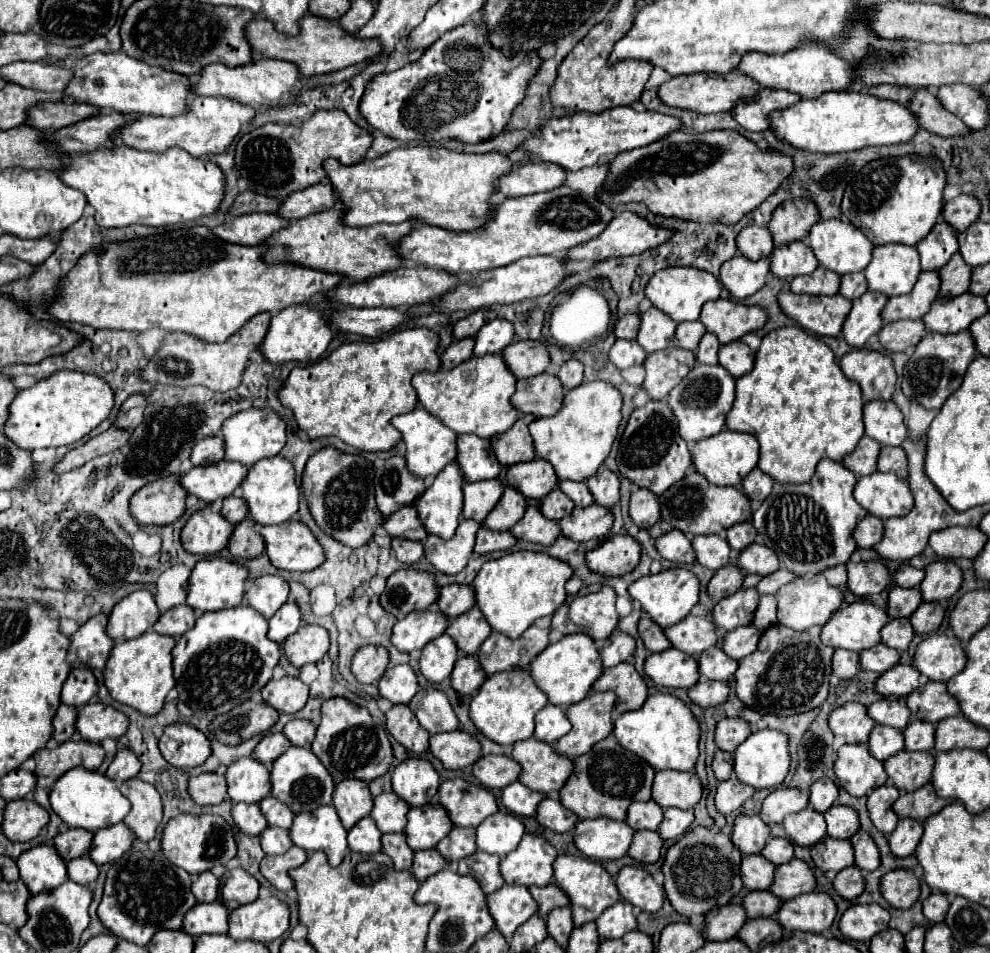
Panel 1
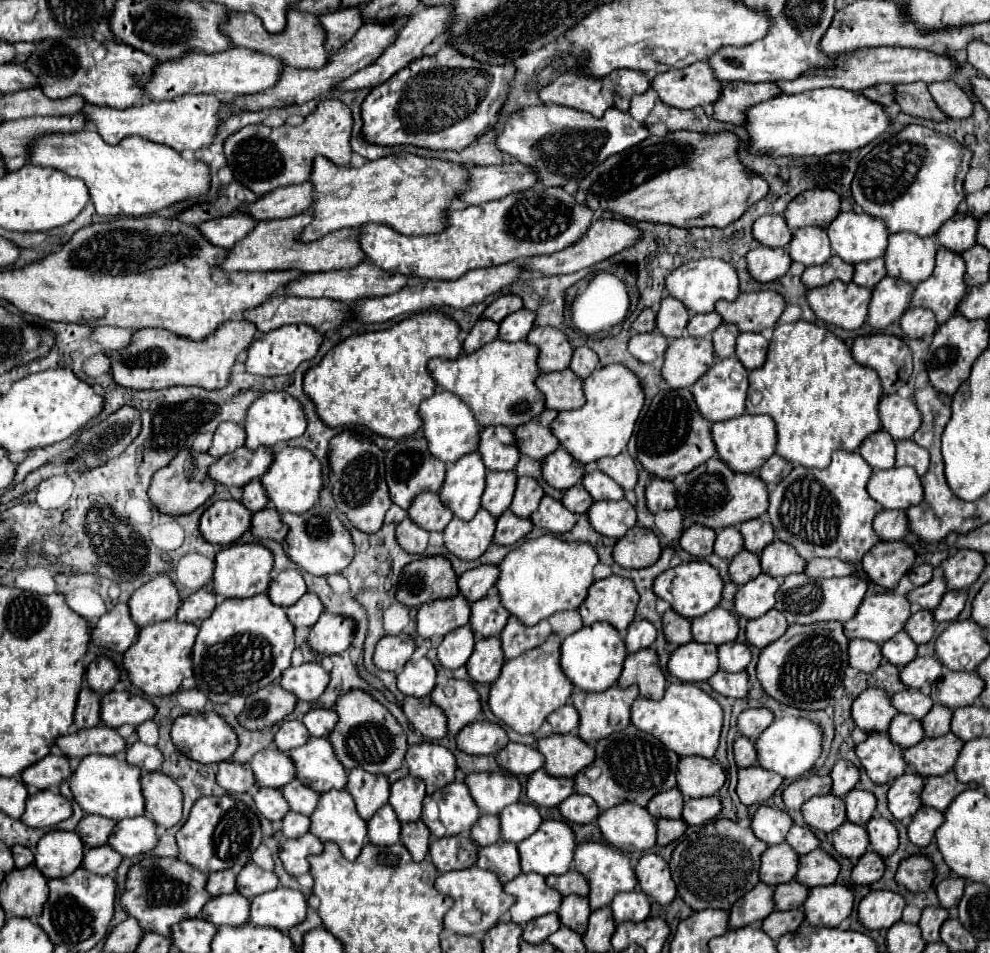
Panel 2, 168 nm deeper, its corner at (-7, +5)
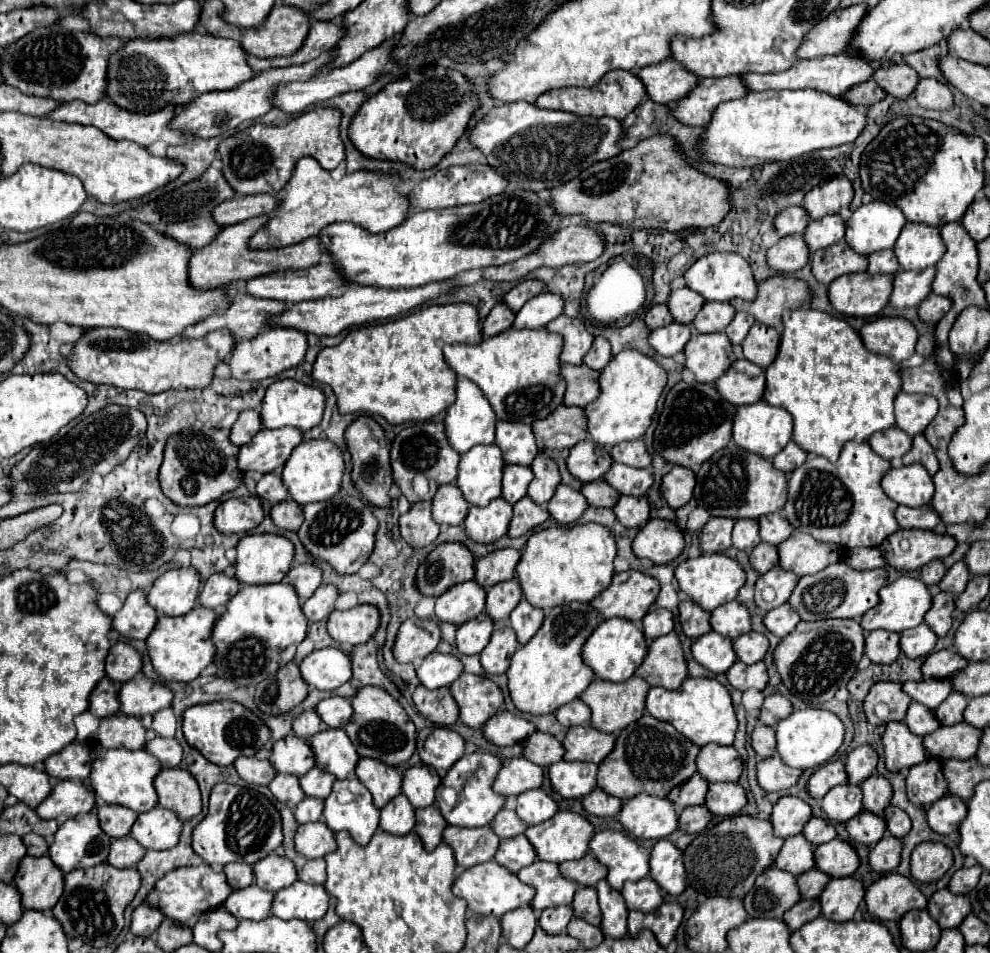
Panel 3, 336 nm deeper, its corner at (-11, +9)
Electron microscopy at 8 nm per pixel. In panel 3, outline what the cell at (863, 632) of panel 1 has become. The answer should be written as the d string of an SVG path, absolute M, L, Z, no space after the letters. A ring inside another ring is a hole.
M902 575L900 579L896 579L894 583L888 583L880 589L880 603L876 607L872 607L870 611L866 611L862 615L862 629L864 631L874 631L874 629L886 629L886 631L894 631L894 633L902 633L906 629L918 627L924 621L926 611L930 609L930 593L928 587L914 577L906 577Z

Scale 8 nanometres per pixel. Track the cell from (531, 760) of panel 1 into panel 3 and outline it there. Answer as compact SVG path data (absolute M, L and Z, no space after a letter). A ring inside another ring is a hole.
M590 725L570 727L564 735L564 761L580 761L588 759L592 763L600 763L604 755L614 747L616 735L606 735L602 731L594 731Z

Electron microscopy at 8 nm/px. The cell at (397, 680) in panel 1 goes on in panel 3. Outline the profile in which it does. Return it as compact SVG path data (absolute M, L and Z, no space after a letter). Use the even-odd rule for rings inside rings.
M434 651L428 657L424 657L424 661L416 669L420 683L428 689L450 685L454 679L458 679L460 673L462 663L454 655L444 655L440 651Z

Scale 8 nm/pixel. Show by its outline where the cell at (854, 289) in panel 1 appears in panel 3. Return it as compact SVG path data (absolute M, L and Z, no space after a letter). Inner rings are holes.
M892 249L876 251L876 253L868 255L868 269L866 271L870 275L876 275L876 273L894 275L898 269L900 269L900 265L898 265L898 259L896 259L896 255L894 255Z

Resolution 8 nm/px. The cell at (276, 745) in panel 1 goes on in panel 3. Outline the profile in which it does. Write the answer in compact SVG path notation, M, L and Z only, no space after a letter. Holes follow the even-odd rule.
M306 711L302 715L298 715L294 719L294 725L292 725L292 733L296 737L302 737L302 739L310 739L314 737L318 731L322 731L326 725L318 719L316 711Z

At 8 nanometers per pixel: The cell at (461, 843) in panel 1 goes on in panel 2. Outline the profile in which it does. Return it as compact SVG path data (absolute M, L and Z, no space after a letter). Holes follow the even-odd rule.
M482 815L478 819L478 823L472 827L470 837L480 845L492 845L496 841L500 841L500 827L498 827L498 815Z

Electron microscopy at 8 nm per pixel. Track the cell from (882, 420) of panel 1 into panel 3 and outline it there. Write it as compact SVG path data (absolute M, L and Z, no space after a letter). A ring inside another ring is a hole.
M900 391L894 399L896 425L912 437L926 429L926 425L936 417L936 411L938 403L930 395L910 395Z

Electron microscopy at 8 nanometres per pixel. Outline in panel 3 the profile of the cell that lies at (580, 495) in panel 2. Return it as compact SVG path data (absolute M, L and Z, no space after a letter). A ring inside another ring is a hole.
M602 479L582 485L580 493L586 497L590 507L614 507L618 501L618 491L614 491L610 485L606 485Z

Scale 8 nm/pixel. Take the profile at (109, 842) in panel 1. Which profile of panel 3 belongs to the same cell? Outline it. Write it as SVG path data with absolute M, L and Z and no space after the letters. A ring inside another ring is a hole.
M156 805L152 811L138 815L130 837L146 849L170 849L178 843L180 829L182 821L168 809Z

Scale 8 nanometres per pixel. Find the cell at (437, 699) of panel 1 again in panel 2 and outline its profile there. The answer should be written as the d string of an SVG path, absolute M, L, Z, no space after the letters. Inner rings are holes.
M448 679L446 683L438 683L432 691L432 701L446 711L448 715L448 735L456 737L458 731L462 727L466 727L468 723L476 721L482 715L482 703L480 703L480 695L478 691L468 683L468 681L458 681L458 679Z

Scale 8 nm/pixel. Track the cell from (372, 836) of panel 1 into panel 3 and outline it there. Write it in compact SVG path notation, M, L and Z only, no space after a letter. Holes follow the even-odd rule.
M404 795L394 797L384 809L380 809L380 829L392 835L406 835L414 827L414 809Z

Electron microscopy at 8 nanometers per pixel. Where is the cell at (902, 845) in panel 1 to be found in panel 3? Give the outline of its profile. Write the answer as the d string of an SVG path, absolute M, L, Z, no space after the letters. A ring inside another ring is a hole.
M944 795L942 799L934 801L926 811L930 829L940 835L948 835L956 831L958 823L962 821L962 815L966 815L966 805L962 803L962 799L954 795Z

